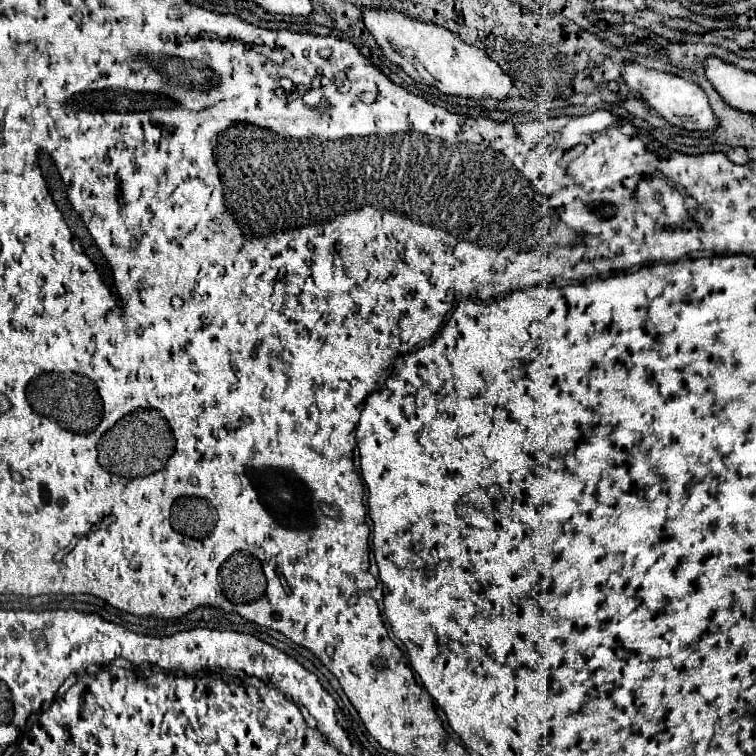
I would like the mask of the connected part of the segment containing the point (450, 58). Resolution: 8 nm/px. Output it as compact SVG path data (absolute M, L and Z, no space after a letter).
M365 11L363 17L365 27L375 37L383 55L399 65L413 81L435 87L445 95L469 99L489 97L495 101L507 101L511 97L513 81L509 75L505 75L503 69L485 55L485 51L467 45L459 35L433 23L413 21L397 11Z

